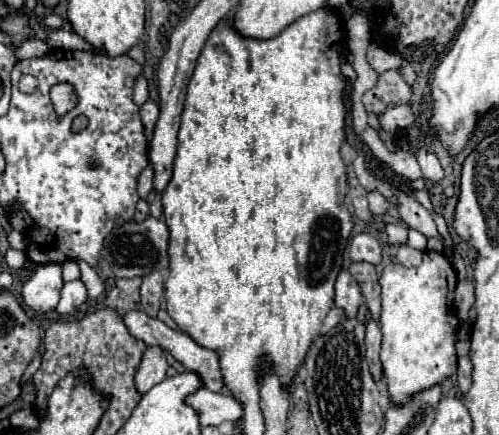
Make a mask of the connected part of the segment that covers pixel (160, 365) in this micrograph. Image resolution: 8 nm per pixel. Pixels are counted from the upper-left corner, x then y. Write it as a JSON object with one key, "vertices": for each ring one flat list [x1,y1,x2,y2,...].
{"vertices":[[159,345,147,347,147,351,141,359,141,367,135,375,135,385,137,385,139,393,147,393,151,387,161,383,165,379,165,371,167,371,165,351]]}

